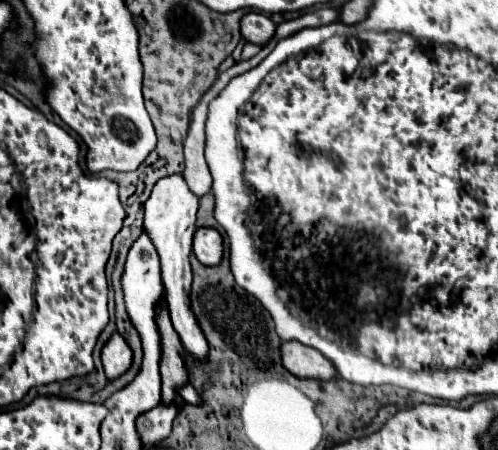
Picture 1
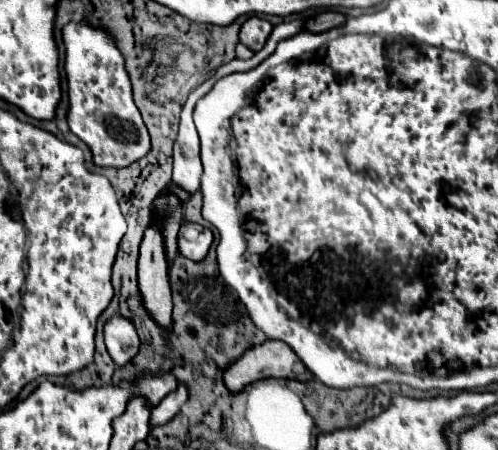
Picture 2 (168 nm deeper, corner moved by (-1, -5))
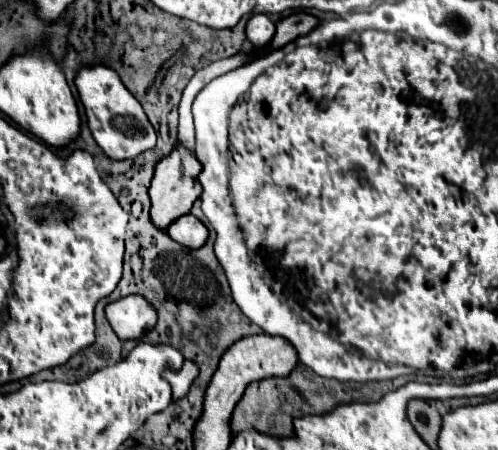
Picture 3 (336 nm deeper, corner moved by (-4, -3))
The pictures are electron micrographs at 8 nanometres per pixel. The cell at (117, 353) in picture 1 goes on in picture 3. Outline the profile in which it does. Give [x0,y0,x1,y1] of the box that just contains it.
[106,295,158,341]

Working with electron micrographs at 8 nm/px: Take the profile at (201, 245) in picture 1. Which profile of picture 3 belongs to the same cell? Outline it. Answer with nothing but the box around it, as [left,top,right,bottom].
[166,213,208,249]

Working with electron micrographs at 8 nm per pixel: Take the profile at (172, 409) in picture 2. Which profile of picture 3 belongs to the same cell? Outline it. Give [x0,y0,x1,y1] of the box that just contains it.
[166,361,198,399]

